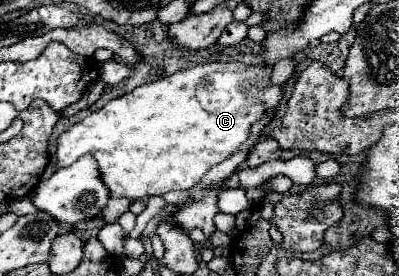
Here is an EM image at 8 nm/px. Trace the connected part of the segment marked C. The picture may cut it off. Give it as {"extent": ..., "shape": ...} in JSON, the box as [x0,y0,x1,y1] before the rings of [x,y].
{"extent":[54,61,282,201],"shape":[[[236,61],[196,65],[112,99],[100,111],[90,113],[80,123],[72,125],[56,141],[54,163],[56,169],[62,169],[90,153],[98,163],[100,179],[110,197],[126,197],[130,201],[190,189],[210,167],[236,153],[238,147],[248,139],[250,125],[256,123],[264,111],[280,103],[282,87],[272,85],[270,71],[262,69],[260,65],[244,65]]]}

